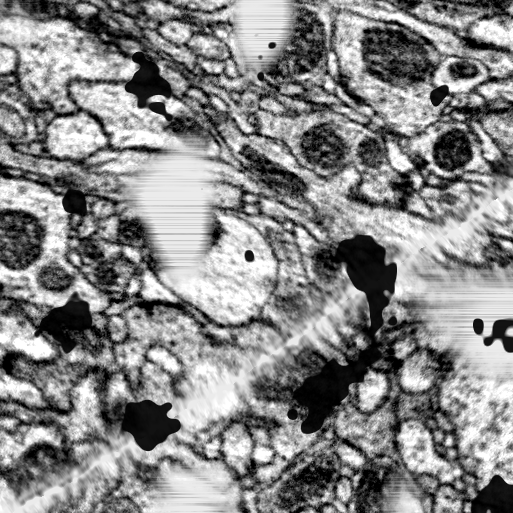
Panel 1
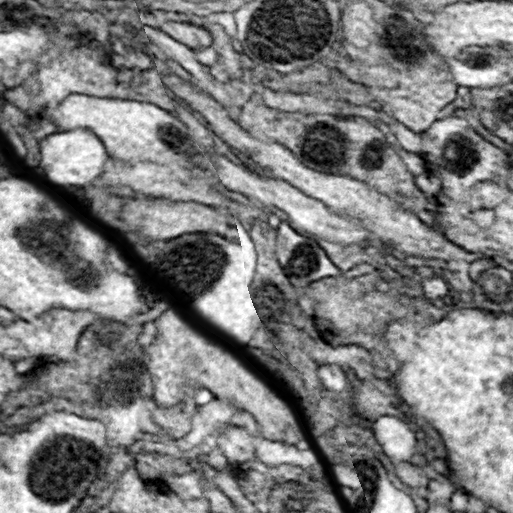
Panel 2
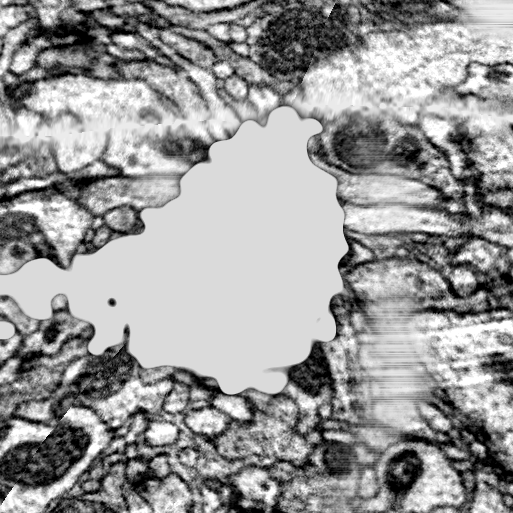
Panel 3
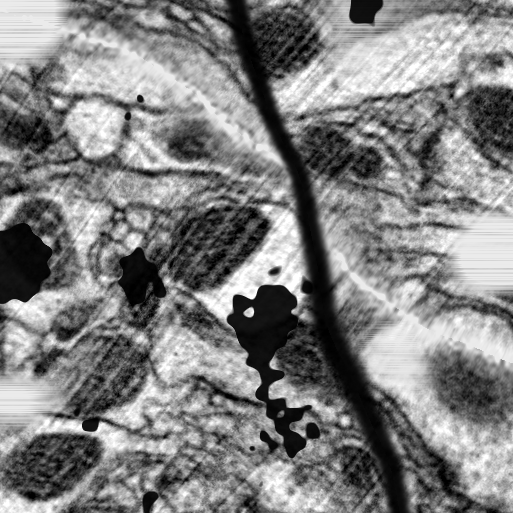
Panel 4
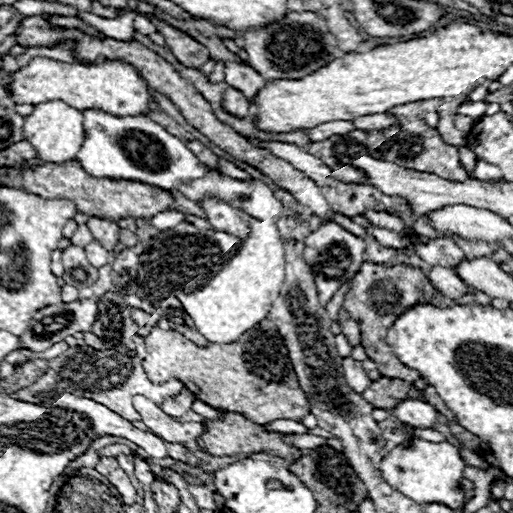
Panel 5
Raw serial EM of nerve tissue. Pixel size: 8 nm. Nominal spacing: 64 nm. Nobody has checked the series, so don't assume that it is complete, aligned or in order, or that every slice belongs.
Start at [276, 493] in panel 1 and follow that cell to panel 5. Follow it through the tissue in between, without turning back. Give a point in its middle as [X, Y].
[326, 472]

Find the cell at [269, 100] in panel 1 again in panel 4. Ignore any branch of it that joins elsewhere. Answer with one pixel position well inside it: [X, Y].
[339, 116]

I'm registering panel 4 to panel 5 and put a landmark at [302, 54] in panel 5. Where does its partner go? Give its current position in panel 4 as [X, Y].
[281, 50]

